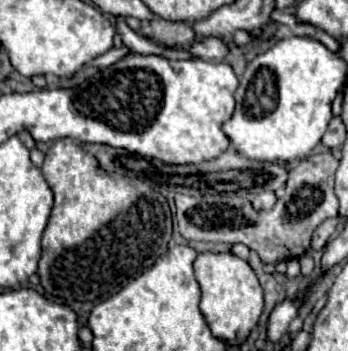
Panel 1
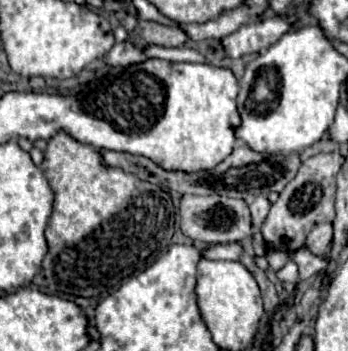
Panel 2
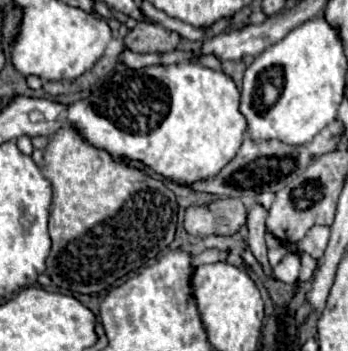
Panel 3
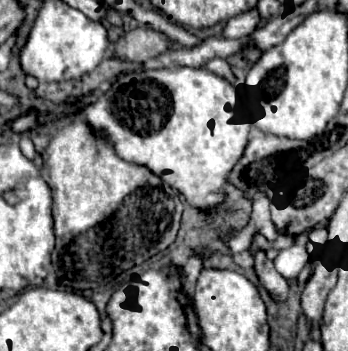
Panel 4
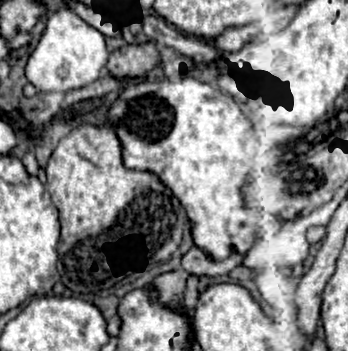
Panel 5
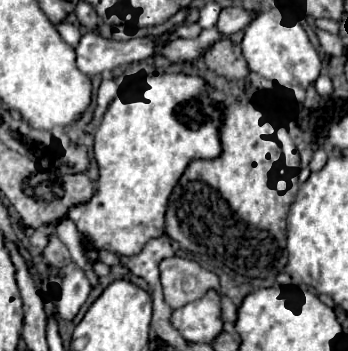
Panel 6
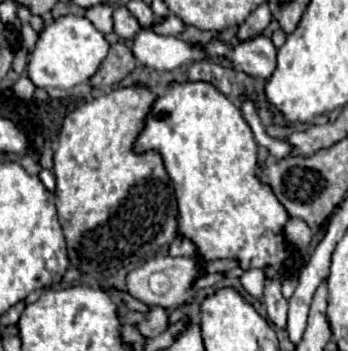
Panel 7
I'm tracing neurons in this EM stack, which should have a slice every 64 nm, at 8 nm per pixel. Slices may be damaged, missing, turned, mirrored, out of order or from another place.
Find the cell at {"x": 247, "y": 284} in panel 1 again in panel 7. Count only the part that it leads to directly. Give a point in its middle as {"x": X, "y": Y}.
{"x": 234, "y": 333}

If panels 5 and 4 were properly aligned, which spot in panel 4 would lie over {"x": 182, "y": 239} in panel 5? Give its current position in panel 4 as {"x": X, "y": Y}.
{"x": 181, "y": 230}

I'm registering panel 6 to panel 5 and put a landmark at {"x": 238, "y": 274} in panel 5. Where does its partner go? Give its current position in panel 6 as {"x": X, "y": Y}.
{"x": 111, "y": 265}

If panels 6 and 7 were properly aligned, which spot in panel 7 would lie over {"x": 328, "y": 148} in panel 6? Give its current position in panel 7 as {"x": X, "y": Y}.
{"x": 19, "y": 148}

